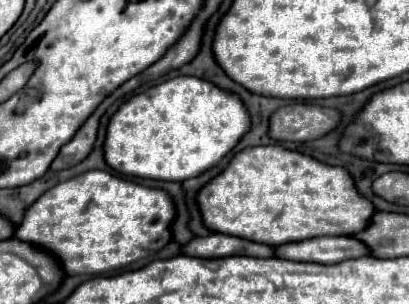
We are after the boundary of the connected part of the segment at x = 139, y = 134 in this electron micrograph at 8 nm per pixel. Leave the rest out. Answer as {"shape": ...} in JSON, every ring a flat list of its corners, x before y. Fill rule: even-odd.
{"shape":[[177,76,167,82,161,82,141,94,135,94,127,102,119,106,119,110,111,116,107,126,107,136,103,142,105,162,121,174,165,180,165,182,183,182,187,178,199,176,213,164,217,164,249,130,249,114,245,104,231,92,223,92,215,88,215,84,193,78,193,76]]}

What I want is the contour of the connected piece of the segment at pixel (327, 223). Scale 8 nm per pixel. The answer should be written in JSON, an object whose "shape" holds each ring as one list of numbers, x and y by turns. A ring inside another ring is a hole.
{"shape":[[255,146,237,152,219,176,201,186,197,206,209,230,267,246,315,236,351,236,363,230,373,214,373,206,359,196,347,170,283,150,283,146]]}

